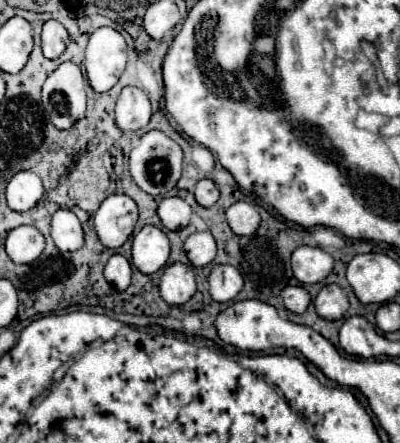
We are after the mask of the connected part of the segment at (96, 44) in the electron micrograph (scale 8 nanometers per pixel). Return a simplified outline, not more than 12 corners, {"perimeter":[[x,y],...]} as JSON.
{"perimeter":[[98,28],[86,46],[86,76],[110,90],[126,66],[126,40]]}

